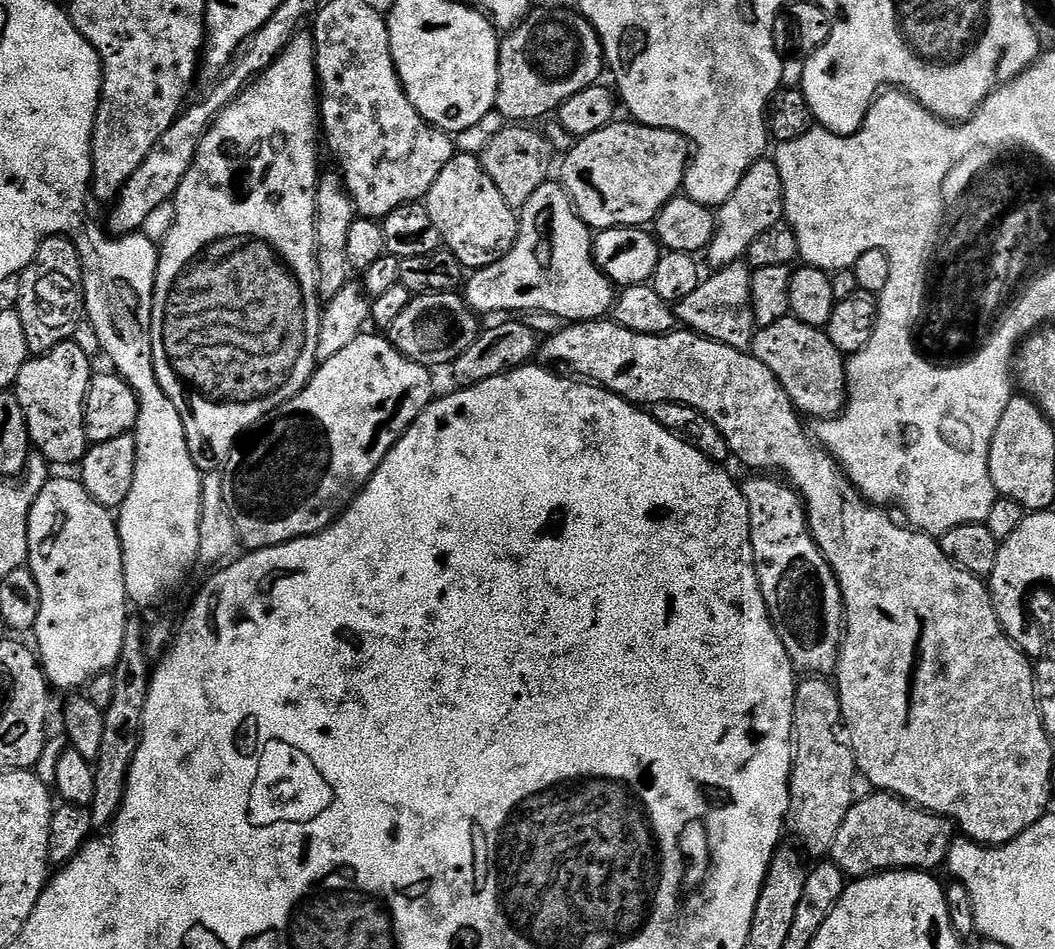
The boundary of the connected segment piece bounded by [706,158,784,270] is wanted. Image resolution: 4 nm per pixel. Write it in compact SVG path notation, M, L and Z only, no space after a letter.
M761 158L748 167L734 194L730 194L728 201L720 205L715 213L716 232L713 233L712 242L706 249L709 269L724 268L735 260L744 260L748 255L750 242L754 242L758 234L777 227L783 214L784 195L780 175L771 159Z

